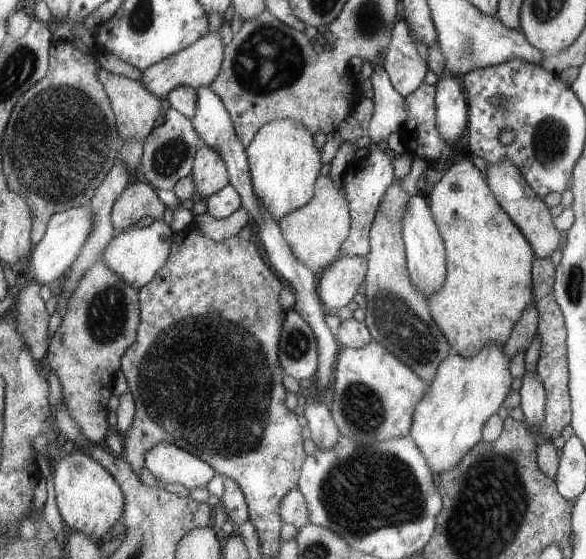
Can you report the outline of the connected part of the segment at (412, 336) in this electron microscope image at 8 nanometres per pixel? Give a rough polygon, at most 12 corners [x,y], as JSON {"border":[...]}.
{"border":[[387,189],[371,231],[365,323],[431,389],[452,344],[413,281]]}

